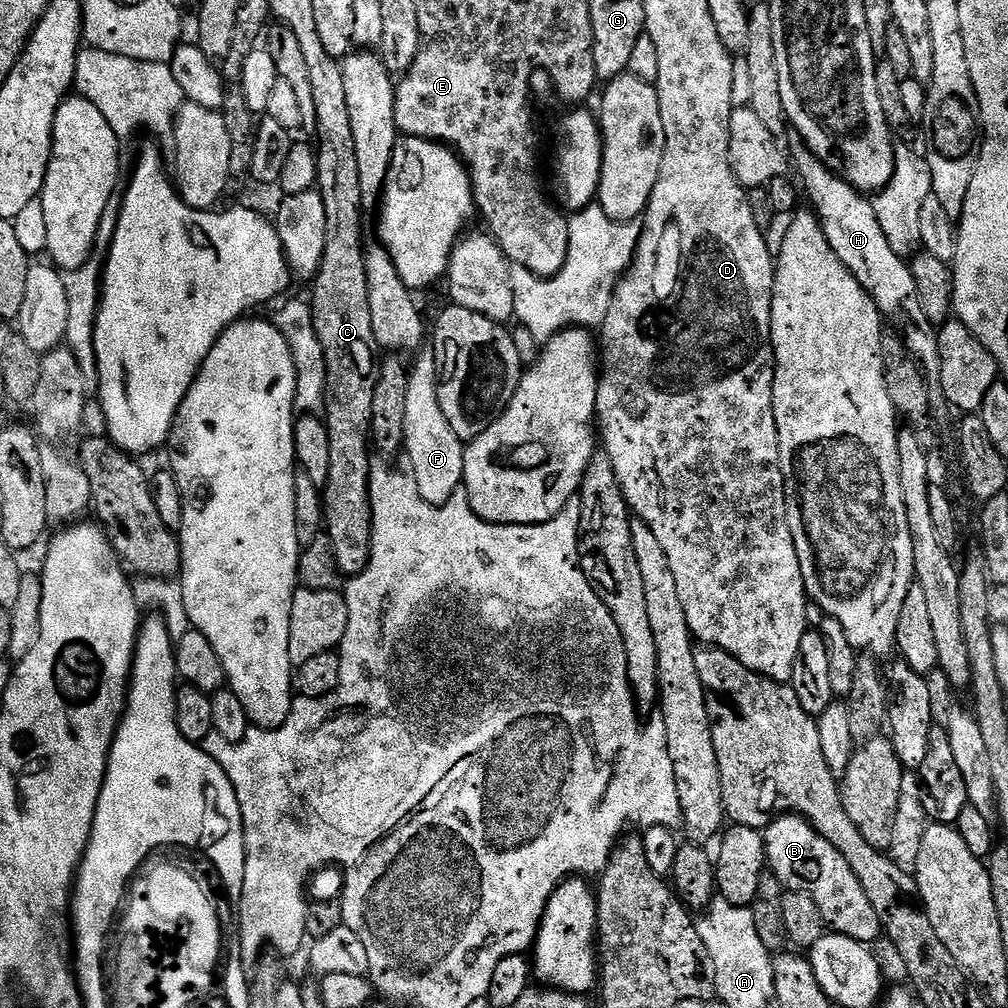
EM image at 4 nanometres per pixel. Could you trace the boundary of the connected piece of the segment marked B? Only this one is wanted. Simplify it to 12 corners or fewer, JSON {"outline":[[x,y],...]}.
{"outline":[[803,816],[762,835],[767,867],[810,894],[835,935],[869,946],[880,919],[846,858]]}

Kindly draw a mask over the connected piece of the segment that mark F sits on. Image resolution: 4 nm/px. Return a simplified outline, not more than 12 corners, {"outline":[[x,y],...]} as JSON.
{"outline":[[419,349],[406,390],[404,447],[422,498],[464,482],[465,441],[438,402],[436,356]]}

